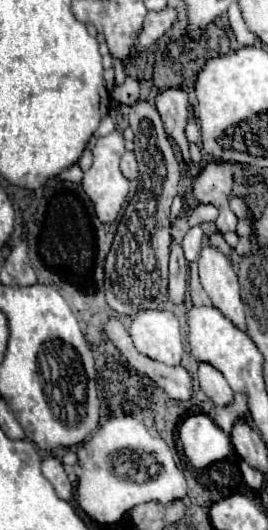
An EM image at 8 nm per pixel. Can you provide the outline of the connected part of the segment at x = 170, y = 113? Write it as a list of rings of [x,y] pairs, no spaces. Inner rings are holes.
[[[165,90],[157,96],[157,112],[161,114],[161,120],[165,124],[165,132],[177,142],[183,154],[185,168],[189,168],[189,140],[185,136],[187,126],[187,114],[189,114],[189,100],[183,90]]]

